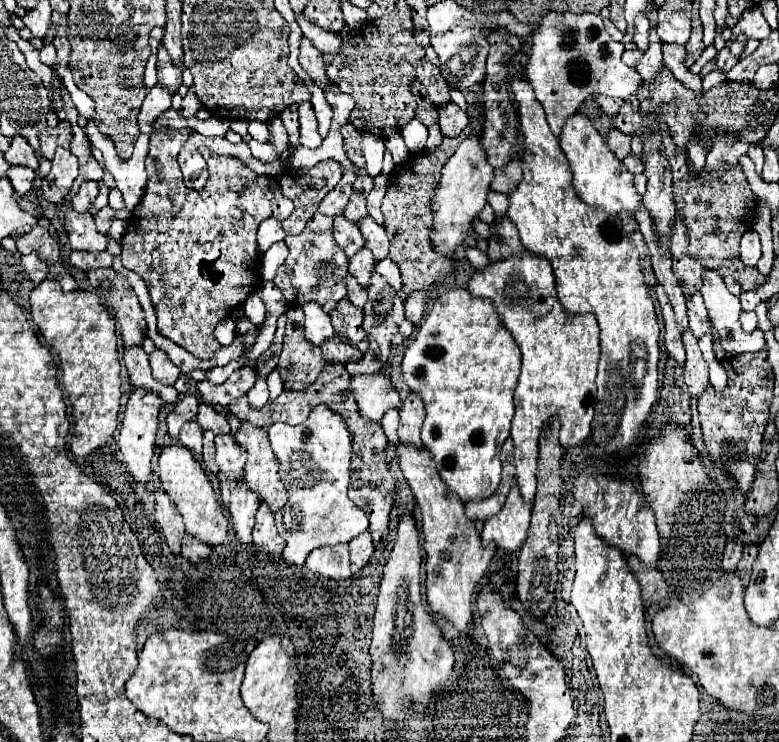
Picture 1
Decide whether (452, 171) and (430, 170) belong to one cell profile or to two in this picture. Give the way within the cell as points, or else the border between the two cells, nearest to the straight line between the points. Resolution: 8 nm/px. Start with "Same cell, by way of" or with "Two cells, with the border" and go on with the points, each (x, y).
Two cells, with the border (430, 210), (429, 202), (433, 197), (438, 181), (441, 179), (442, 167), (445, 166), (449, 158), (457, 151), (461, 142), (471, 137)

